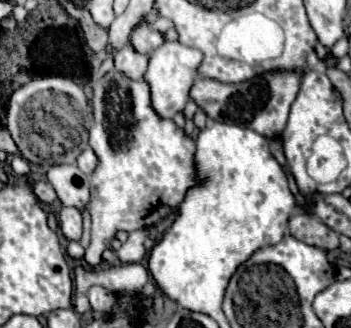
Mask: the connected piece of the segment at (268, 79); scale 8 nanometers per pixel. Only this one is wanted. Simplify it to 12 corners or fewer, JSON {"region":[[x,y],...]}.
{"region":[[302,71],[238,83],[198,77],[190,97],[210,121],[276,141]]}

